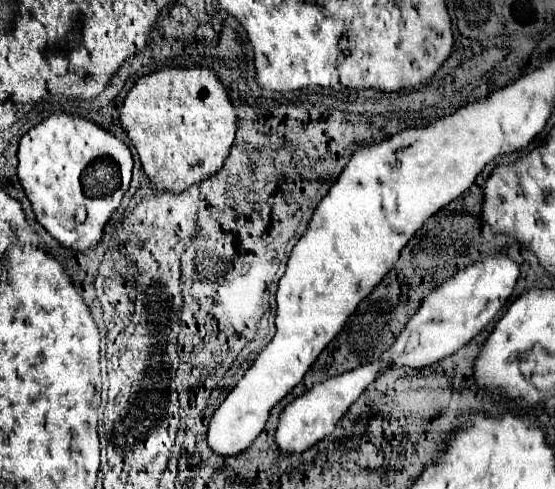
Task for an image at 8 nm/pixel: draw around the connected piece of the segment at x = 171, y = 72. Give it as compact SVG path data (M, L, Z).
M164 67L136 81L132 91L126 95L120 123L138 151L142 171L150 179L150 185L172 193L182 193L186 187L196 185L222 169L236 133L236 111L224 85L218 81L212 69Z

